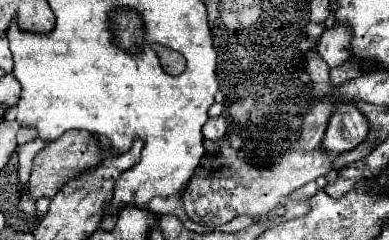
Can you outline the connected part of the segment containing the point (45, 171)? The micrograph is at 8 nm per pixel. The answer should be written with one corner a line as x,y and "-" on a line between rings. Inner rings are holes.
67,131
59,139
47,143
47,145
41,139
33,139
19,149
18,183
24,189
29,180
27,193
31,197
31,201
37,201
39,197
53,197
61,189
63,183
77,177
81,171
87,171
87,169
99,165
105,157
109,157
109,153
99,153
97,139
93,135
89,135
87,131
-
31,163
33,163
33,171
31,171
-
29,173
31,173
31,177
29,177

